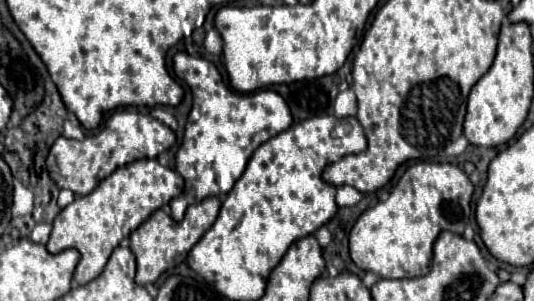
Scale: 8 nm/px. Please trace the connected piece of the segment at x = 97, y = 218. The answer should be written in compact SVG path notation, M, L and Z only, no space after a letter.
M141 158L129 162L127 166L121 166L103 182L99 182L99 186L91 194L77 196L55 216L47 250L51 254L57 254L65 248L75 248L81 254L81 260L75 268L73 280L77 284L87 284L101 274L113 248L119 246L119 242L129 236L139 224L143 224L157 208L177 198L183 192L183 186L185 182L179 173L162 166L157 160Z

